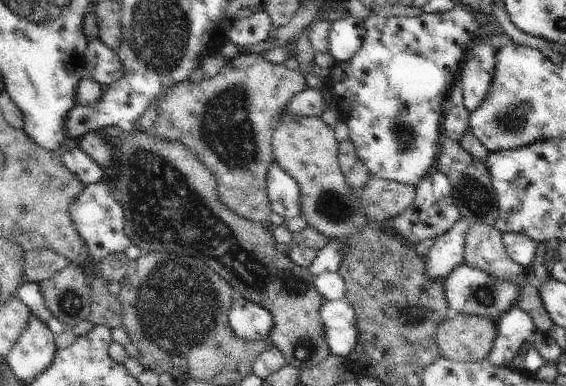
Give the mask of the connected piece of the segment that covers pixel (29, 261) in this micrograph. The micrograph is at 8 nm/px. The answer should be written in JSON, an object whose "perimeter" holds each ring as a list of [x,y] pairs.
{"perimeter":[[[49,248],[26,251],[23,281],[43,282],[69,264],[73,264],[73,262],[65,254],[59,254]]]}

